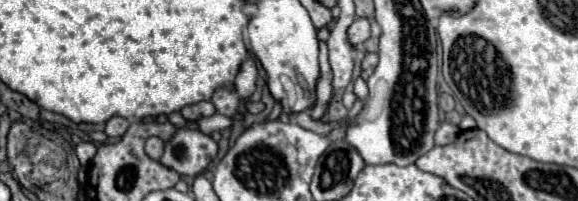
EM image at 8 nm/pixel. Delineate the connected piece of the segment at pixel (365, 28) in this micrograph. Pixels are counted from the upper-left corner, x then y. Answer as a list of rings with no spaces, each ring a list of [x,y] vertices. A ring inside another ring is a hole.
[[[355,18],[355,22],[349,26],[347,34],[349,34],[349,42],[353,46],[365,42],[371,36],[371,20],[369,18]]]

